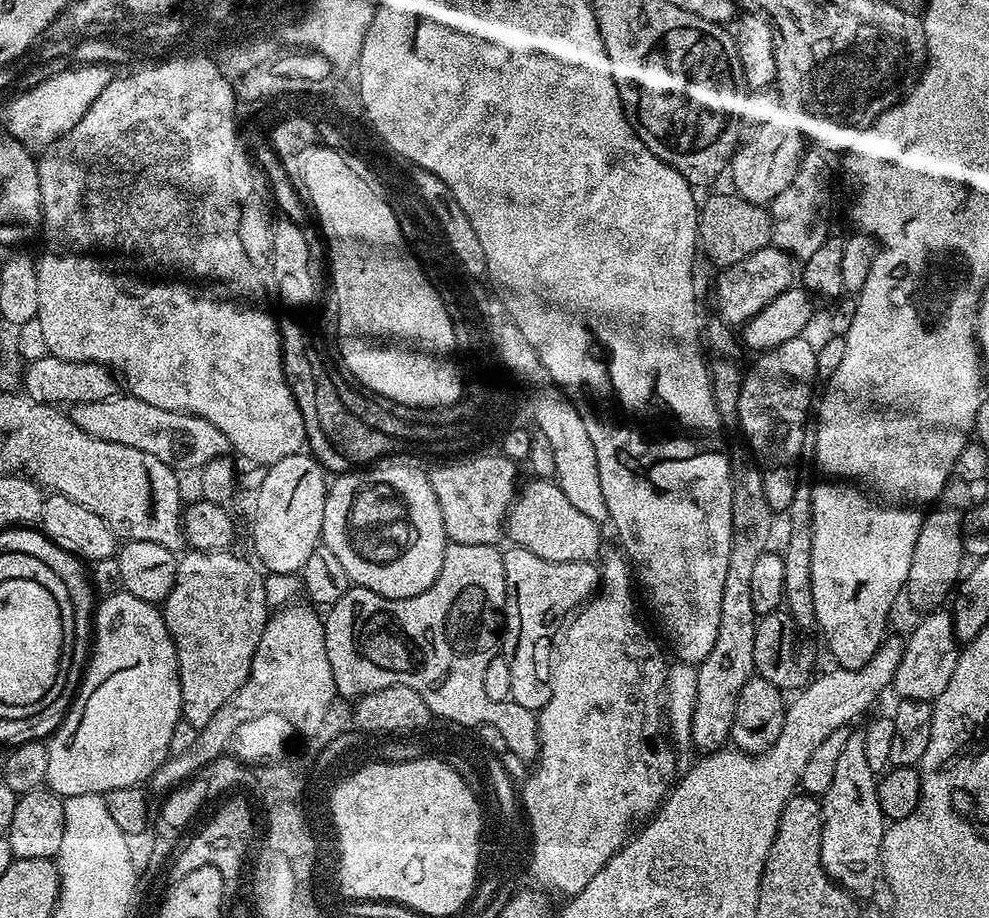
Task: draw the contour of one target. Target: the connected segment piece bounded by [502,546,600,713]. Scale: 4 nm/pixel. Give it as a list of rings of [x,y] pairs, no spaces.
[[[515,546],[505,547],[502,555],[506,582],[502,636],[505,641],[516,643],[516,649],[508,656],[510,698],[518,706],[526,706],[526,710],[539,713],[552,693],[545,673],[544,676],[540,673],[543,648],[552,636],[556,620],[563,621],[596,595],[600,587],[600,568],[595,563],[546,562],[546,558],[538,558],[538,554],[530,554],[530,550]]]

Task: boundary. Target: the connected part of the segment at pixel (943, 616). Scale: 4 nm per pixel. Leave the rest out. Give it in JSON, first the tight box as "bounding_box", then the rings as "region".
{"bounding_box":[891,610,961,702],"region":[[[932,610],[916,624],[916,629],[904,640],[902,662],[894,674],[891,687],[896,688],[900,700],[925,700],[934,702],[946,690],[950,677],[954,675],[954,666],[960,657],[961,645],[956,638],[951,611]]]}

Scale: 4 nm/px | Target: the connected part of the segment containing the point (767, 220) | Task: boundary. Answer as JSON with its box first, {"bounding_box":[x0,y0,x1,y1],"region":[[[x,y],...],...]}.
{"bounding_box":[698,194,772,270],"region":[[[739,194],[732,196],[712,196],[708,201],[699,205],[700,221],[698,222],[698,248],[712,264],[717,264],[717,269],[723,270],[734,266],[734,262],[742,262],[754,250],[762,250],[772,244],[772,218],[769,209],[763,204],[755,204],[744,200]]]}

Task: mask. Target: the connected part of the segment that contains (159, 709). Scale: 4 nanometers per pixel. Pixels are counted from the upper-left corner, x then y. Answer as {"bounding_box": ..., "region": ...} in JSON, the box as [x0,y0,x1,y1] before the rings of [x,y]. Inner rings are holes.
{"bounding_box":[46,590,182,798],"region":[[[123,590],[116,592],[113,596],[103,597],[99,601],[94,617],[94,643],[90,649],[91,656],[92,661],[88,664],[88,673],[85,674],[80,688],[78,684],[78,691],[75,693],[71,708],[68,709],[68,715],[64,717],[64,721],[47,741],[46,787],[48,791],[55,792],[61,798],[81,796],[91,792],[105,794],[118,787],[135,788],[143,785],[156,768],[169,758],[170,734],[174,734],[174,726],[182,718],[180,711],[180,671],[176,661],[176,647],[166,630],[163,611],[157,605],[148,604],[142,598],[134,598],[134,594]]]}

